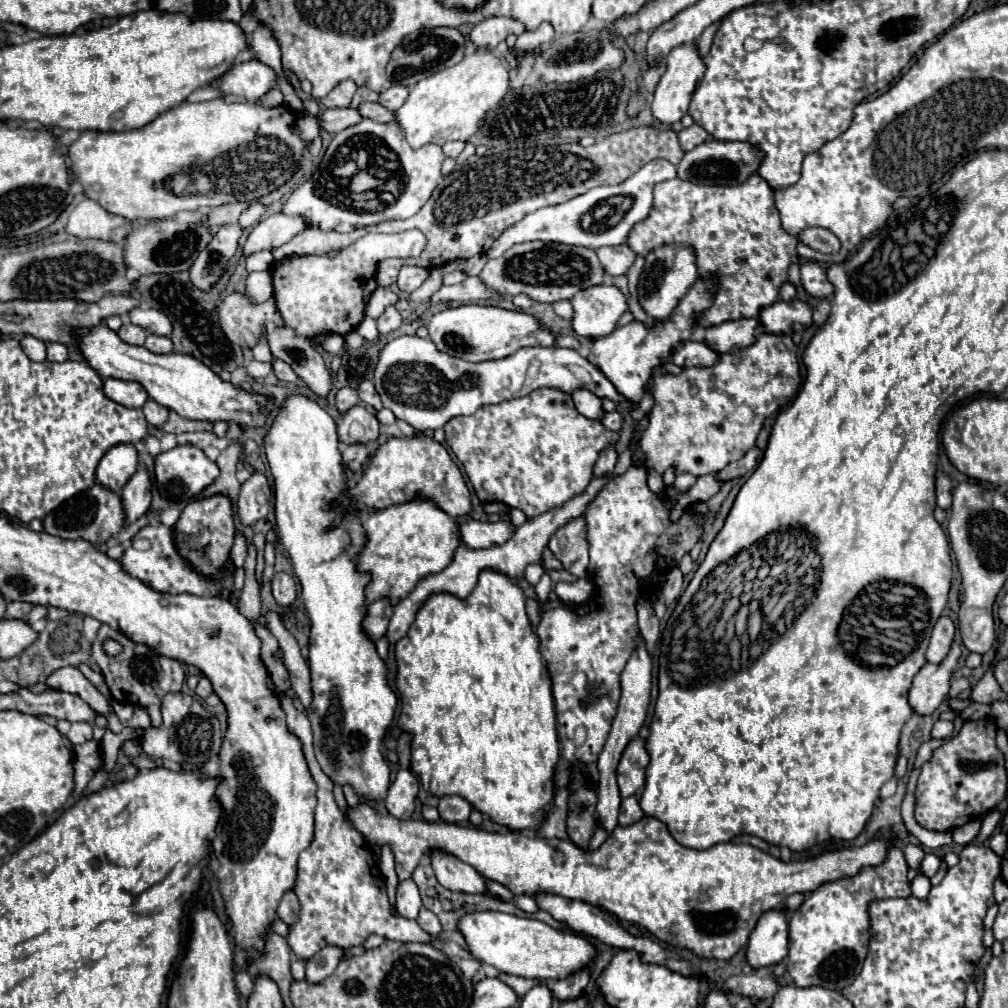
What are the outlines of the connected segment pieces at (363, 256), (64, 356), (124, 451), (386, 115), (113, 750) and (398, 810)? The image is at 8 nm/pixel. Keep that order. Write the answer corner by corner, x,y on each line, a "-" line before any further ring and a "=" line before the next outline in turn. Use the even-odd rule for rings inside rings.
406,230
398,234
366,234
352,246
340,250
336,256
300,256
272,264
270,270
278,310
284,316
284,322
306,338
324,332
344,336
352,332
364,318
364,302
376,288
376,264
384,258
420,256
424,246
426,238
420,234
420,230
-
350,318
352,328
338,328
338,324
348,324
=
60,342
50,344
48,346
48,360
52,360
52,362
64,362
64,360
68,360
68,348
64,344
60,344
=
118,444
110,448
100,460
96,468
96,480
104,488
118,494
124,488
124,484
132,478
136,468
138,468
138,452
134,450
134,446
=
362,102
358,106
358,110
360,110
362,118
370,118
374,122
392,122
394,120
394,112
386,110
384,106
380,106
376,102
=
108,728
101,740
104,767
108,773
114,768
118,751
126,740
135,739
136,734
134,728
127,728
120,734
114,734
=
398,770
394,784
390,786
390,794
384,804
386,810
400,820
408,820
414,812
414,800
418,796
418,780
410,770

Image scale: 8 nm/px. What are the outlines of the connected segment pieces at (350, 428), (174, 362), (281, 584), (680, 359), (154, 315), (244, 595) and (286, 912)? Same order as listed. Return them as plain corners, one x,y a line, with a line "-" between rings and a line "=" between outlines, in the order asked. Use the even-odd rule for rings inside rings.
364,406
350,408
338,422
338,440
344,444
368,444
378,438
378,420
=
98,326
92,330
80,332
78,342
86,362
102,376
102,378
118,378
118,380
134,380
144,386
150,398
168,410
178,412
188,420
224,420
236,422
240,426
264,426
266,416
272,408
272,400
260,394
250,394
242,388
232,386
230,382
220,380
208,366
188,354
154,354
144,346
130,346
118,338
106,326
=
286,572
274,574
274,578
272,578
272,596
274,596
276,604
282,606
282,608
288,608
296,600
296,584
294,584
290,574
286,574
=
684,342
682,348
672,352
672,362
680,368
690,368
690,366
712,366
718,360
718,354
708,348
704,342
=
134,308
130,310
130,322
144,328
150,334
158,336
170,336
172,334
172,324
166,314
160,314
158,310
144,310
144,308
=
250,546
250,548
248,548
246,562
244,562
246,584
244,584
244,590
240,592
240,606
238,606
238,610
240,610
250,622
254,622
254,620
260,616
260,584
256,582
254,568
256,568
256,548
=
288,890
288,892
282,896
282,900
280,900
278,908
276,908
276,914
278,914
280,920
284,920
284,922
290,926
290,924
294,924
294,922
298,920
298,912
300,912
298,898
296,898
296,894
294,894
292,890

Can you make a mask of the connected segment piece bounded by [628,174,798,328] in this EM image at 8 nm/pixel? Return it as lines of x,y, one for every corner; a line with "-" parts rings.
752,174
752,178
748,178
748,182
742,182
740,186
704,186
680,178
660,182
654,188
654,206
648,218
636,224
636,228
630,232
628,246
636,254
646,256
650,250
662,244
686,244
694,248
698,274
702,278
708,278
712,274
718,278
718,294
714,298
714,304
698,320
698,326
704,328
736,318
758,318
762,308
778,300
780,286
788,280
788,266
792,262
798,262
798,240
784,232
774,204
772,188
758,174

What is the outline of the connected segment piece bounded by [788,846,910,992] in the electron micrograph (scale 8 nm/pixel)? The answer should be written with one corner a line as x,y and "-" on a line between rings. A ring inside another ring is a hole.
892,846
880,866
866,866
856,876
840,878
818,886
794,912
788,930
788,974
800,988
822,986
842,992
854,982
862,970
870,942
868,902
880,898
910,896
910,882
906,878
908,864
900,848

